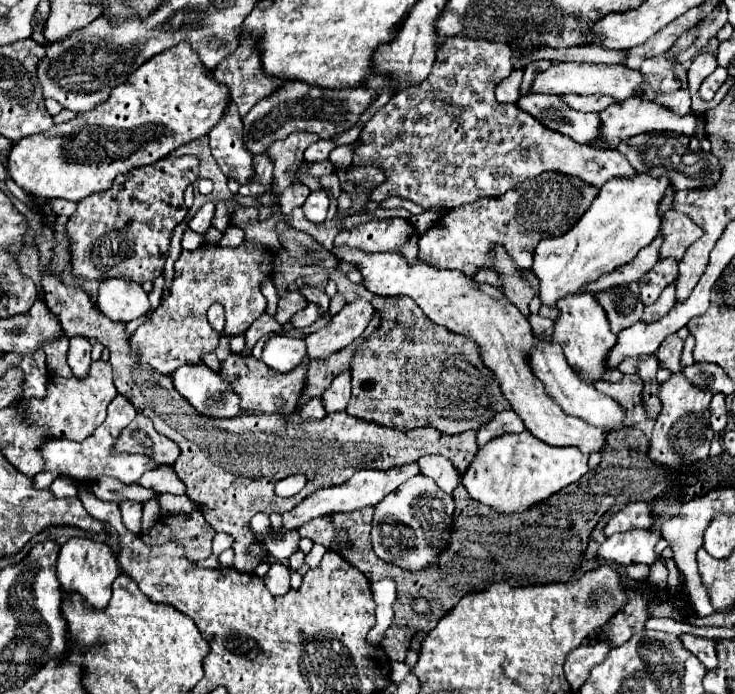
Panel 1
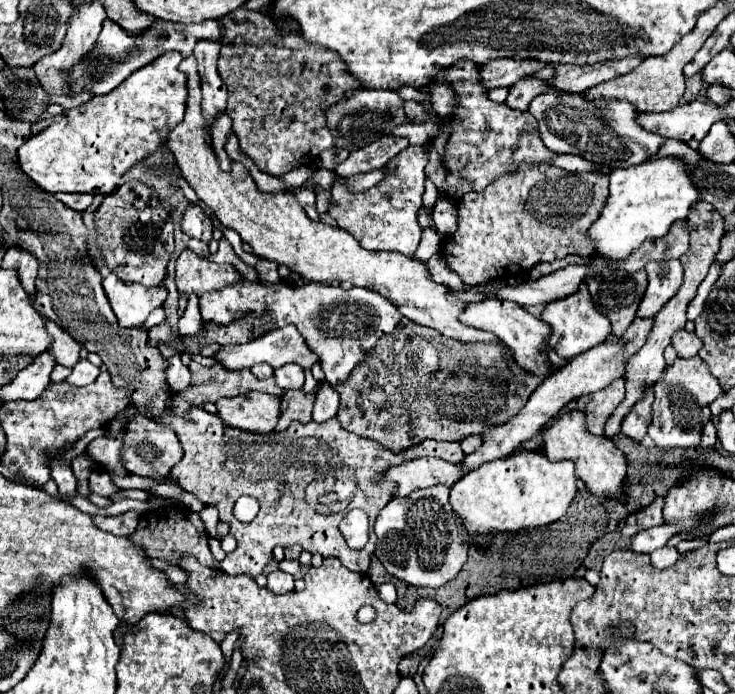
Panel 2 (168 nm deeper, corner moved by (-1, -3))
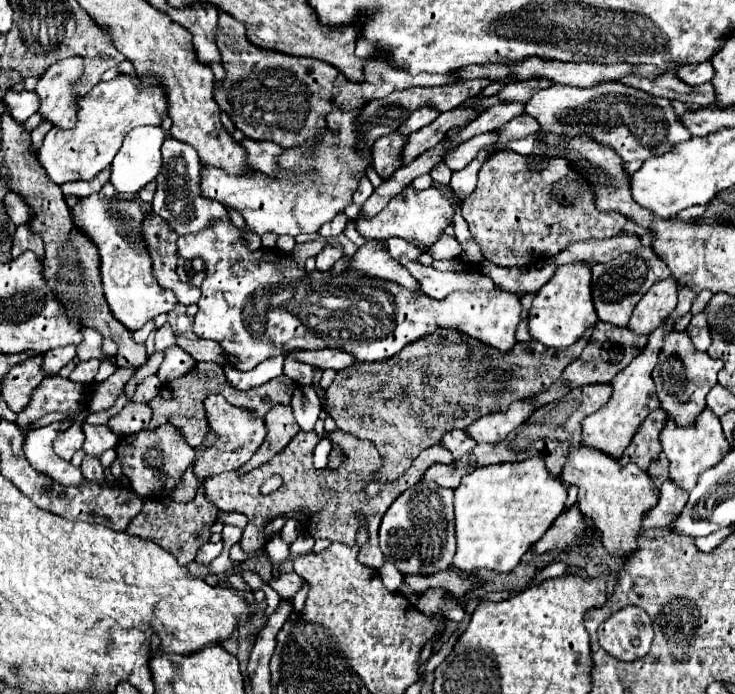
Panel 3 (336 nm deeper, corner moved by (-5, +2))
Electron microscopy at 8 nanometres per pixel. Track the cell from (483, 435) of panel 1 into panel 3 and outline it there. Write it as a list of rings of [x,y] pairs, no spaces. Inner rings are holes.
[[[458,429],[458,431],[446,433],[444,439],[442,439],[442,445],[446,445],[452,451],[454,459],[460,459],[466,453],[470,453],[478,443],[472,441],[472,437],[468,437],[468,433],[464,429]]]

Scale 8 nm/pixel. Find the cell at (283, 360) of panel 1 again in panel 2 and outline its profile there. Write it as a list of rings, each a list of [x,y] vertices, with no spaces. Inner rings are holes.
[[[288,364],[274,372],[276,384],[284,390],[300,390],[304,386],[304,370],[300,366]]]

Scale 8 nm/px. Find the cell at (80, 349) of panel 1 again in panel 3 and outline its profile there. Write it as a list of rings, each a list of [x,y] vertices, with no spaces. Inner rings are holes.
[[[96,359],[80,361],[76,365],[76,369],[70,373],[70,379],[78,381],[78,383],[92,383],[96,373],[98,373],[98,367],[100,367],[100,361],[96,361]]]

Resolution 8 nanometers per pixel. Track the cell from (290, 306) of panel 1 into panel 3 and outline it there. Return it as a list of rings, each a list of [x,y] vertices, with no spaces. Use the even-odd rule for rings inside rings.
[[[228,215],[214,221],[208,229],[200,233],[190,233],[178,239],[178,253],[184,259],[202,257],[208,269],[206,279],[200,287],[202,297],[198,301],[198,313],[194,317],[192,331],[200,339],[216,339],[222,349],[228,353],[230,361],[240,371],[250,371],[258,363],[270,357],[278,357],[288,353],[288,349],[302,349],[302,335],[336,335],[336,347],[352,353],[354,361],[382,361],[396,355],[406,343],[412,343],[428,333],[434,333],[438,327],[458,329],[482,343],[496,347],[498,351],[508,351],[516,345],[516,327],[522,317],[520,299],[512,293],[470,293],[456,291],[446,299],[436,301],[424,293],[408,291],[396,283],[358,277],[346,279],[344,273],[334,275],[332,271],[312,271],[308,273],[304,267],[292,263],[286,253],[280,249],[258,249],[248,251],[240,241],[240,231],[230,223]]]

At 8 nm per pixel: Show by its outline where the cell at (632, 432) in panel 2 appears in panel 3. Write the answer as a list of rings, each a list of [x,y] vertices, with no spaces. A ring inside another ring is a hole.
[[[662,409],[652,411],[642,423],[640,429],[636,429],[630,445],[622,453],[622,463],[634,461],[640,469],[648,469],[650,461],[658,457],[660,449],[660,433],[666,425],[666,413]]]

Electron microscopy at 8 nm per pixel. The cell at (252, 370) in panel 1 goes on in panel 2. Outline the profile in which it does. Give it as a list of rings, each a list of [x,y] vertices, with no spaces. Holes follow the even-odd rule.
[[[260,392],[242,394],[240,398],[220,398],[216,408],[224,426],[252,434],[272,432],[280,416],[280,400]]]

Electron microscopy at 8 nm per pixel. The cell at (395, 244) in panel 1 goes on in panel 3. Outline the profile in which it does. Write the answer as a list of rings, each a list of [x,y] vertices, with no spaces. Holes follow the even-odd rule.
[[[412,185],[404,187],[402,193],[398,193],[396,197],[392,197],[392,201],[380,211],[380,215],[376,217],[358,217],[356,219],[356,229],[364,239],[390,239],[390,237],[400,237],[406,239],[412,245],[426,245],[430,247],[438,235],[442,233],[442,229],[446,227],[446,223],[452,219],[454,215],[454,207],[452,203],[436,189],[424,189],[424,191],[416,191]]]

